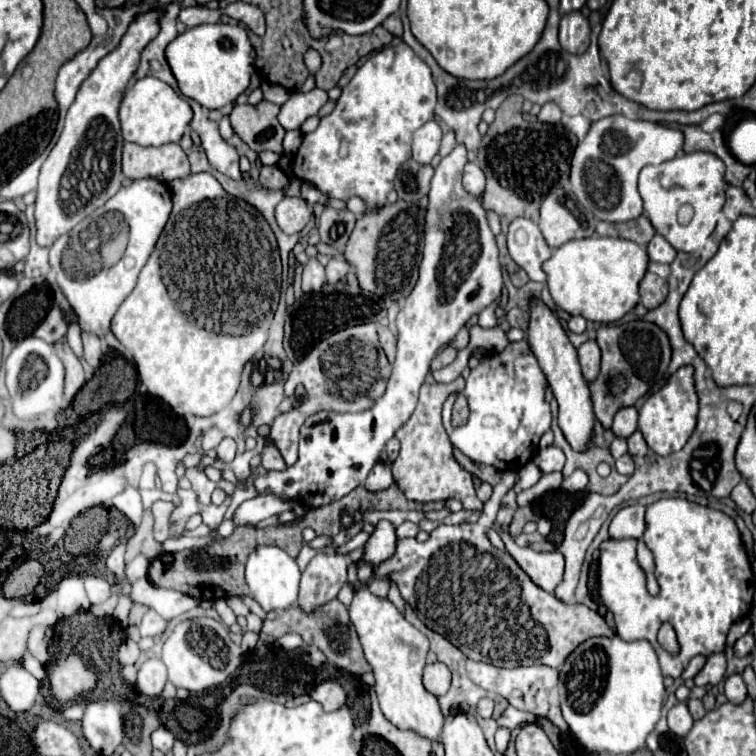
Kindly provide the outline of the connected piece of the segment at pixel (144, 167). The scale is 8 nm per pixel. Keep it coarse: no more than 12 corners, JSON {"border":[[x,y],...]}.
{"border":[[178,143],[124,145],[122,173],[170,183],[190,175]]}

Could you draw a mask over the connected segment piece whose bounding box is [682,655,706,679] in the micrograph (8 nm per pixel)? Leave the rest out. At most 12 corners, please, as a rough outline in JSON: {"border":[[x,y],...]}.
{"border":[[696,655],[682,673],[692,679],[706,663],[704,655]]}

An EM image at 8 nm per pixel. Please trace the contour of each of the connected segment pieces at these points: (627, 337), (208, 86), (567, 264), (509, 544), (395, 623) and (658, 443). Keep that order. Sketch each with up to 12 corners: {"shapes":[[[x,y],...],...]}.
{"shapes":[[[644,319],[602,325],[602,371],[590,383],[610,429],[664,377],[670,343]],[[190,27],[166,47],[180,93],[220,109],[248,89],[246,29]],[[572,239],[542,263],[554,303],[614,323],[638,303],[646,249]],[[494,523],[506,551],[544,591],[554,591],[564,557],[518,547]],[[368,587],[348,611],[384,717],[438,739],[444,715],[422,687],[430,647]],[[680,367],[638,410],[656,455],[680,451],[696,427],[692,367]]]}

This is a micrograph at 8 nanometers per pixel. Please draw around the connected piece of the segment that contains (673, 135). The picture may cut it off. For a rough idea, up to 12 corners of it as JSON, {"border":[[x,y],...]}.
{"border":[[622,115],[592,123],[570,183],[600,221],[642,215],[638,173],[684,135]]}

